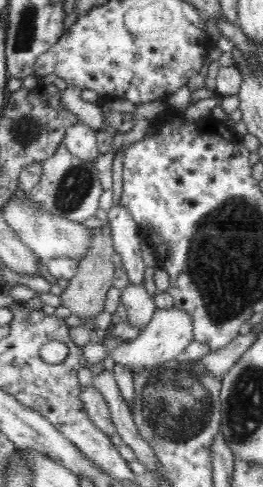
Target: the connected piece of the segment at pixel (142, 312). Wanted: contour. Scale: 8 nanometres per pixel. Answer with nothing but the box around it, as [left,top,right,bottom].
[121,285,156,329]

